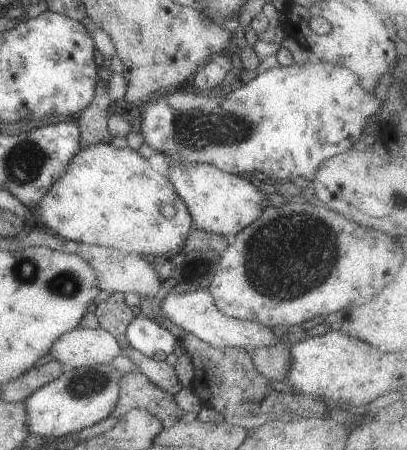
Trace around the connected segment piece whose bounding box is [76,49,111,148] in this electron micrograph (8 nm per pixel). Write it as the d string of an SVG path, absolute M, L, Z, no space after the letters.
M95 49L93 50L93 60L98 68L97 86L91 99L91 104L86 106L78 115L77 130L79 134L79 146L84 148L89 144L97 142L109 143L111 134L108 130L107 108L109 106L109 96L107 96L105 73L102 66L103 56Z

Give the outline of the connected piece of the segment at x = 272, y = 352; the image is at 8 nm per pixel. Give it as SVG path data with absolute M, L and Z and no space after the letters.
M277 342L271 346L255 346L249 350L253 366L259 376L268 380L284 381L289 360L288 346Z

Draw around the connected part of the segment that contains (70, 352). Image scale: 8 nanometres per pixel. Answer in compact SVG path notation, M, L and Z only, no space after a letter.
M78 325L73 328L73 330L61 334L61 336L51 344L48 356L50 356L52 360L61 362L66 369L88 367L109 363L120 353L120 346L121 343L117 342L114 336L111 336L111 334L99 326L94 329L89 329L82 328Z

